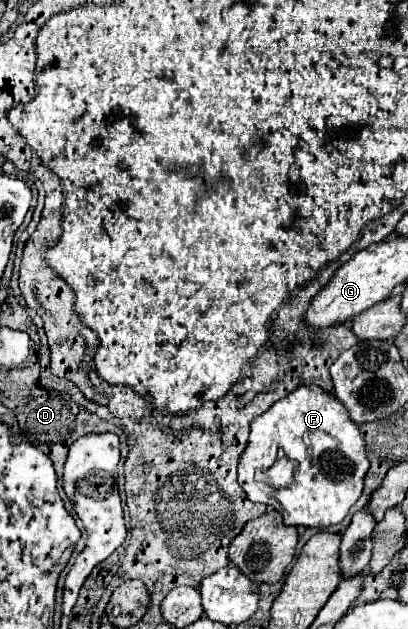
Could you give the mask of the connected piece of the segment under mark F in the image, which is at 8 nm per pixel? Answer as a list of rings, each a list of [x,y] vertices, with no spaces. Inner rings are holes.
[[[300,385],[298,389],[294,389],[284,399],[276,401],[268,411],[264,411],[260,417],[256,417],[252,421],[248,445],[238,461],[238,483],[246,491],[250,501],[264,503],[264,505],[280,511],[286,525],[296,525],[296,527],[304,525],[304,527],[326,529],[330,525],[340,523],[346,517],[348,509],[358,501],[358,497],[362,493],[362,485],[364,485],[362,481],[364,481],[368,467],[370,467],[370,463],[366,459],[364,439],[360,437],[358,425],[350,421],[346,407],[332,393],[326,393],[316,385]],[[278,447],[284,447],[286,457],[290,457],[298,463],[294,483],[284,489],[272,489],[264,483],[254,481],[256,469],[266,469],[274,463]]]

